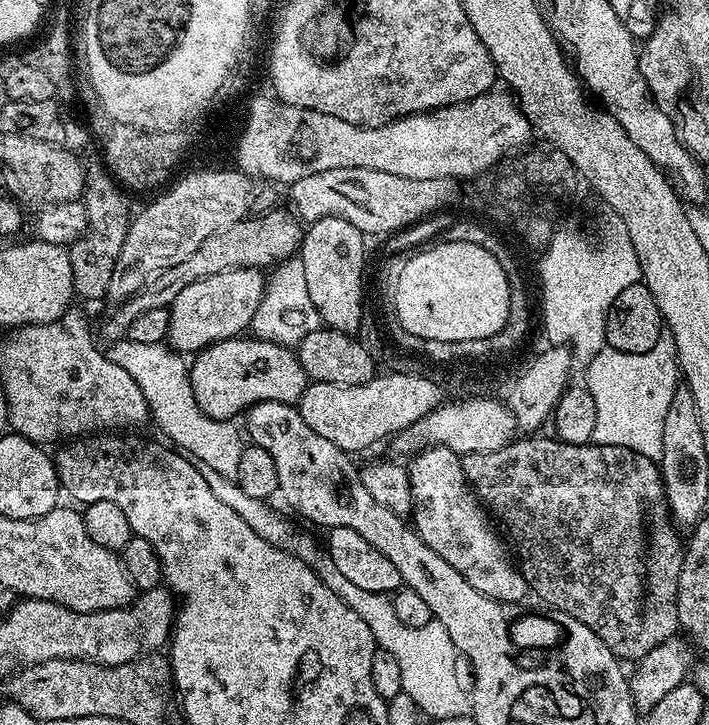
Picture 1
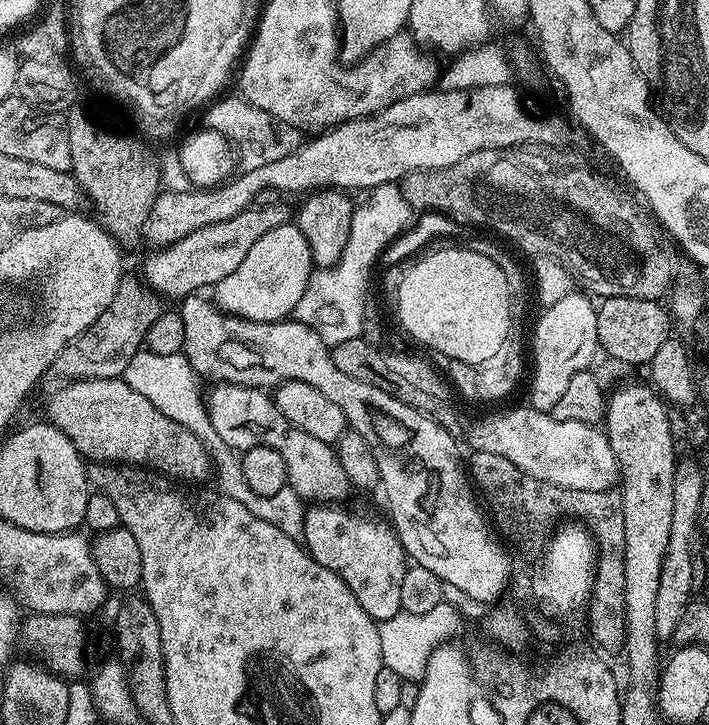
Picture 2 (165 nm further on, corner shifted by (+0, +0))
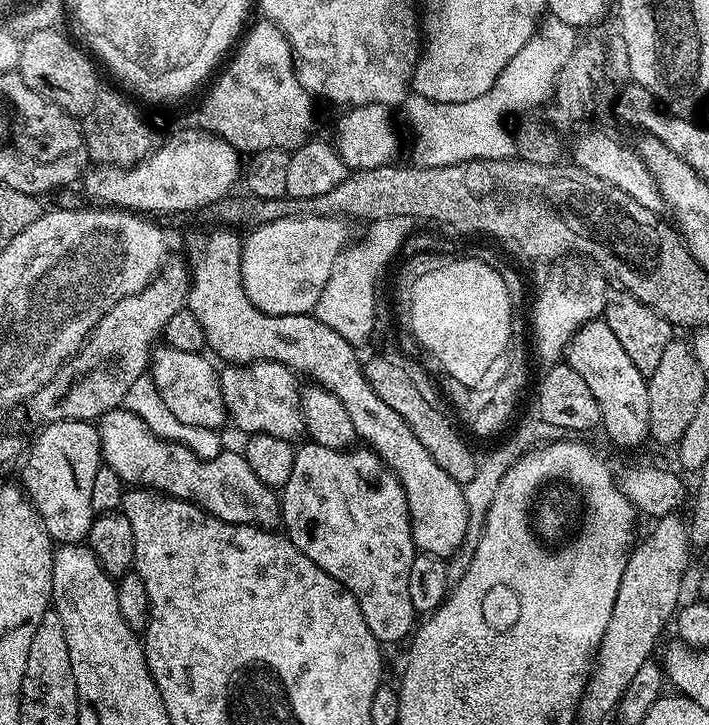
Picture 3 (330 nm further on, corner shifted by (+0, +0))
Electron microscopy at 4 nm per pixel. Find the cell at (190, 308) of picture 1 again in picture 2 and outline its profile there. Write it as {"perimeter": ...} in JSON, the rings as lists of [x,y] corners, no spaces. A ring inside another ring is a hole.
{"perimeter":[[[289,222],[270,230],[270,234],[264,234],[258,242],[254,242],[250,254],[242,258],[238,270],[234,270],[234,274],[222,278],[222,282],[214,285],[214,293],[216,292],[214,303],[220,311],[227,312],[230,316],[241,316],[243,320],[273,324],[275,320],[291,317],[295,313],[298,301],[306,291],[306,282],[310,282],[313,271],[310,242],[304,237],[302,230],[296,228],[295,223]]]}

